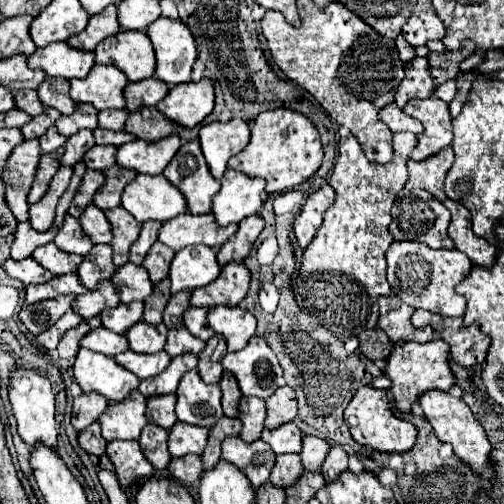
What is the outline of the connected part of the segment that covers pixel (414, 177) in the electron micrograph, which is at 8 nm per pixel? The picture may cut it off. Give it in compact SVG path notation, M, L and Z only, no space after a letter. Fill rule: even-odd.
M442 148L436 156L430 156L428 160L414 162L408 160L408 172L410 180L406 182L406 188L422 188L432 192L438 200L446 200L444 192L444 178L448 174L448 168L454 162L452 148Z

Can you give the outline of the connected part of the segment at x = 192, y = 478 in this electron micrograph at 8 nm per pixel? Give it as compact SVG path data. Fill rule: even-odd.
M186 454L186 456L180 456L180 458L172 458L170 464L168 464L168 470L180 482L184 482L188 486L194 486L196 480L200 480L200 472L202 472L200 456Z

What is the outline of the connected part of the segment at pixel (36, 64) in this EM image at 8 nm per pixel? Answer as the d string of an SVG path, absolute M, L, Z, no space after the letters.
M54 42L44 48L38 48L28 58L30 68L44 70L48 76L62 78L84 78L94 66L94 54L70 48L66 42Z

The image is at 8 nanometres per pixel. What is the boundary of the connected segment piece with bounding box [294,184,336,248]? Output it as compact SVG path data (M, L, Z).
M324 184L322 188L318 188L316 192L312 192L308 196L306 204L302 206L302 210L300 210L300 214L298 214L296 222L294 222L294 234L296 234L296 240L298 240L300 248L306 248L306 244L314 238L316 230L322 224L324 212L332 204L334 196L336 194L328 184Z

